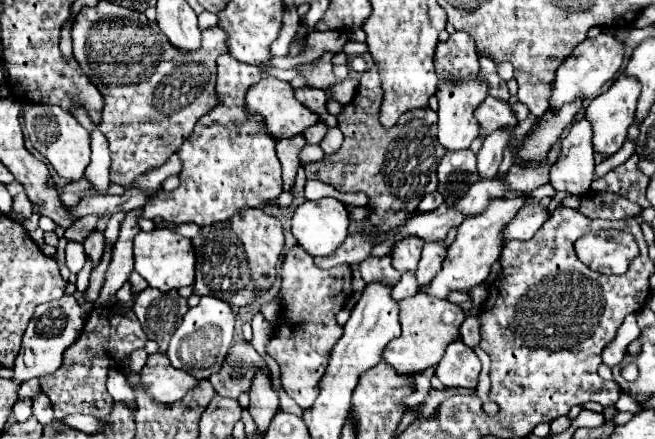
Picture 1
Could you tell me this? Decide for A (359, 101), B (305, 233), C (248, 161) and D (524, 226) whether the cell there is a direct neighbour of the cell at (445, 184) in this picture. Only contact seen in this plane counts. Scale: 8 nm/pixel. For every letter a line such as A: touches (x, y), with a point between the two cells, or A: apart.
A: touches (436, 171)
B: apart
C: apart
D: apart

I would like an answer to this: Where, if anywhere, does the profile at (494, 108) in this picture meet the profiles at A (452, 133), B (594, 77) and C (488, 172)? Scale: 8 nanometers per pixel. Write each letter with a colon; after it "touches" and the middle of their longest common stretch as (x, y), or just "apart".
A: touches (475, 117)
B: apart
C: touches (498, 130)

